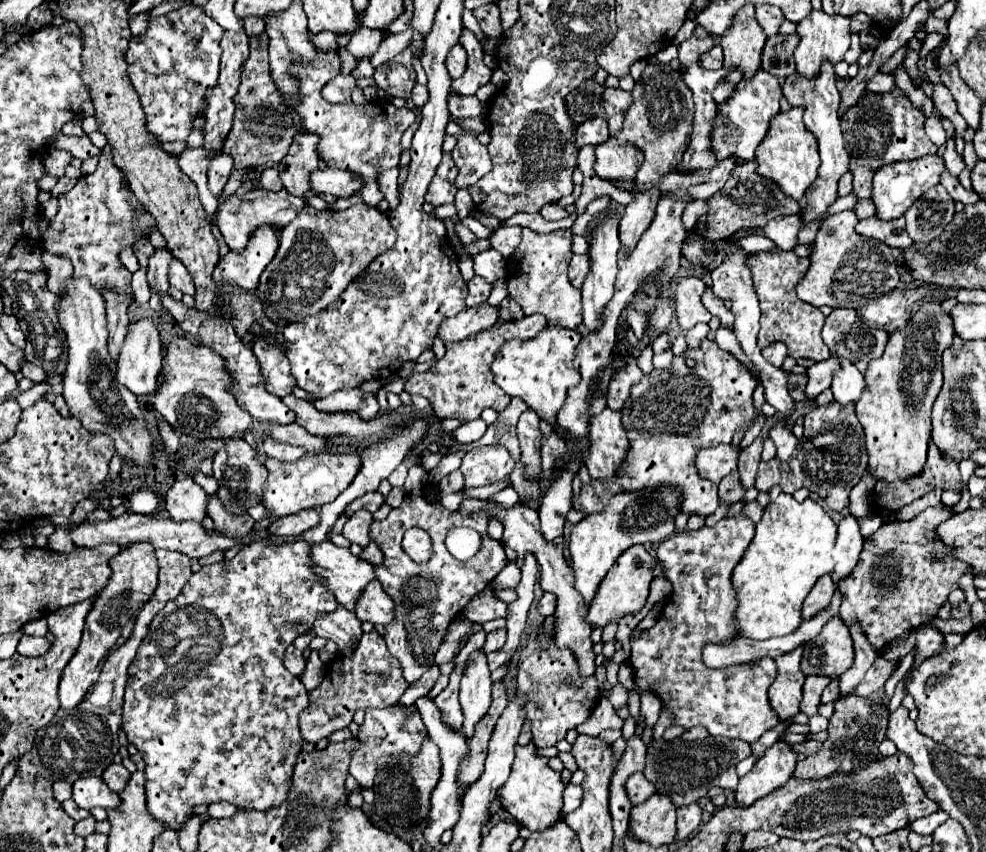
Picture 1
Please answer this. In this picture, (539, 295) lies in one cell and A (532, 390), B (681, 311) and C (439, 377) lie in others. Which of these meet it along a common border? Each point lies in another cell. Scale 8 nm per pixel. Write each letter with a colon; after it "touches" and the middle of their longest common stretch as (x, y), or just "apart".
A: touches (563, 327)
B: apart
C: touches (540, 315)

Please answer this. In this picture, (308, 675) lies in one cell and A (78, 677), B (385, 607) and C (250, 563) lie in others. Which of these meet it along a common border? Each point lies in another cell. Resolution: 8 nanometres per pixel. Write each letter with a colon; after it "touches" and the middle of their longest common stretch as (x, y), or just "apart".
A: apart
B: apart
C: touches (301, 683)

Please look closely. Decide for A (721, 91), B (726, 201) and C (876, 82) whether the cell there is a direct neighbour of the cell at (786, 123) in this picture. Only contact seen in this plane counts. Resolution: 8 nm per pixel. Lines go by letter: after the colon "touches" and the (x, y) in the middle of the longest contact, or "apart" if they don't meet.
A: apart
B: touches (775, 182)
C: apart

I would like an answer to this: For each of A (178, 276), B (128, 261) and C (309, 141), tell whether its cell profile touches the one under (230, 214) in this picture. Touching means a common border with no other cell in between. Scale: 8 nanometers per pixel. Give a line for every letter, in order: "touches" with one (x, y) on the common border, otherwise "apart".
A: apart
B: apart
C: touches (291, 193)

